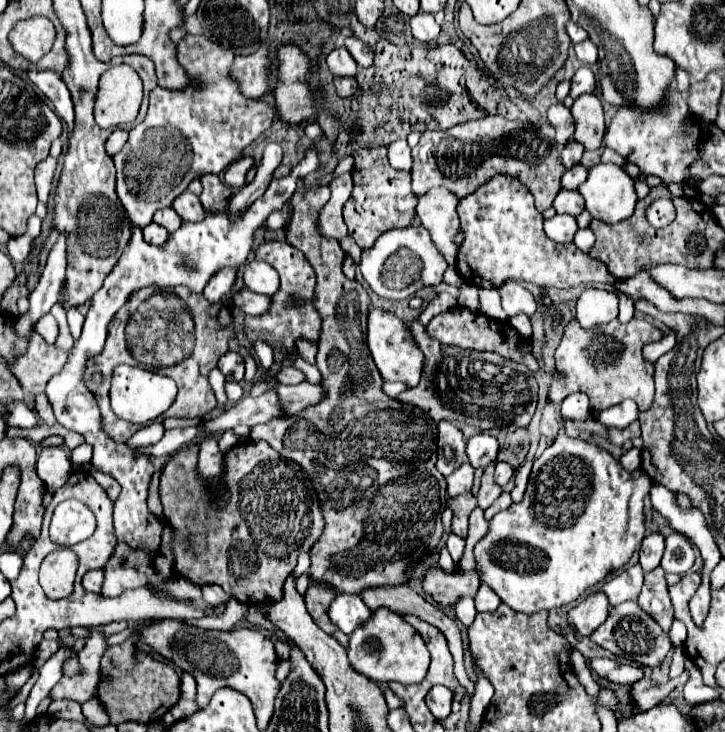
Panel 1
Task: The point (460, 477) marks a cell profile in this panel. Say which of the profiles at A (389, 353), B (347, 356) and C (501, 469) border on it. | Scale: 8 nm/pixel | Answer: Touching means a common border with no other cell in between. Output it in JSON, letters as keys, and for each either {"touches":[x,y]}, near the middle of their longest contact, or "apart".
{"A":"apart","B":{"touches":[446,487]},"C":"apart"}

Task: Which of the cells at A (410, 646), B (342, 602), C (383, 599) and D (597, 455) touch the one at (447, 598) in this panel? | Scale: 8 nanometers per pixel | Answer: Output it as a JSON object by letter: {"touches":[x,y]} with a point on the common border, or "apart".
{"A":"apart","B":"apart","C":{"touches":[436,604]},"D":{"touches":[476,573]}}

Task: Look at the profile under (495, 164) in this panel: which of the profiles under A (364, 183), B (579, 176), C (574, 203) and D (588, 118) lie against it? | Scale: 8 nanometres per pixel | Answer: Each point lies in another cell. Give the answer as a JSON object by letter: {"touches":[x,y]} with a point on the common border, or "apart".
{"A":{"touches":[411,185]},"B":{"touches":[560,179]},"C":{"touches":[555,195]},"D":"apart"}

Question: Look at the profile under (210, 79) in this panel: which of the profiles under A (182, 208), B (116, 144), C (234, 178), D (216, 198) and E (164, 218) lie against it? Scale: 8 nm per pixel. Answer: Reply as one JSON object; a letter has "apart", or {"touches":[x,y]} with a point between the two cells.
{"A":{"touches":[176,197]},"B":{"touches":[124,144]},"C":{"touches":[230,164]},"D":{"touches":[209,173]},"E":{"touches":[159,209]}}

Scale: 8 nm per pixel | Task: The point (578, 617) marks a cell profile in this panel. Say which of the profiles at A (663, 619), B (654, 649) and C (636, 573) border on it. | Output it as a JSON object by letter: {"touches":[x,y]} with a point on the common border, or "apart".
{"A":"apart","B":{"touches":[602,622]},"C":{"touches":[606,597]}}

